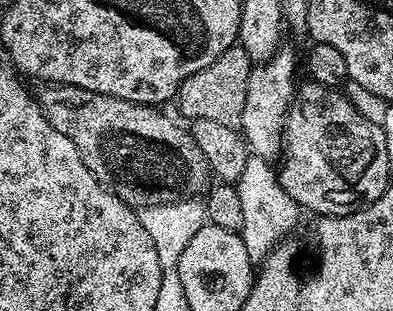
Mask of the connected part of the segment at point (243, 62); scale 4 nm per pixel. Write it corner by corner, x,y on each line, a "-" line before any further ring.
237,45
226,49
222,57
210,61
206,69
198,69
198,73
186,77
178,92
178,104
185,120
218,121
222,125
239,128
242,109
246,106
246,85
250,81
253,66
254,60
246,53
246,49

